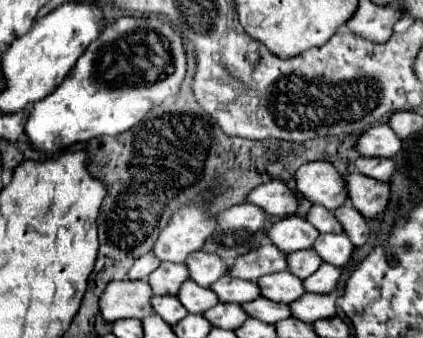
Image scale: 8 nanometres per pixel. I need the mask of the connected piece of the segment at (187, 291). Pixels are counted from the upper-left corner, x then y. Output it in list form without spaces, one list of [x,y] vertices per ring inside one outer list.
[[[190,279],[182,285],[178,299],[190,313],[204,313],[206,311],[206,309],[190,309],[190,307],[214,307],[214,305],[218,305],[218,295],[210,287],[194,285],[194,281],[190,281]]]

